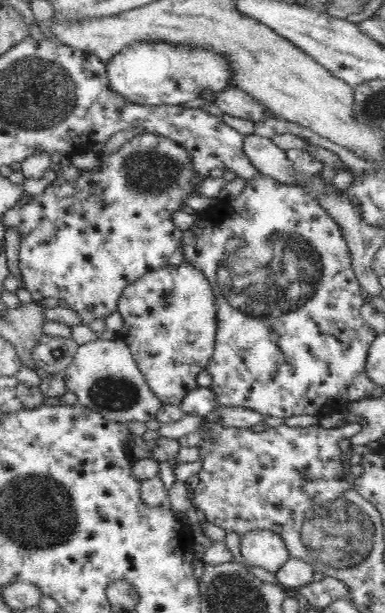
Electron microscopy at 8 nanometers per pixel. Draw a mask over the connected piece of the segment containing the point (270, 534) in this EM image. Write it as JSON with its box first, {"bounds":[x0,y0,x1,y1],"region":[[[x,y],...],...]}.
{"bounds":[239,529,290,574],"region":[[[268,529],[248,531],[240,536],[239,551],[248,566],[262,567],[274,574],[290,558],[282,536]]]}

